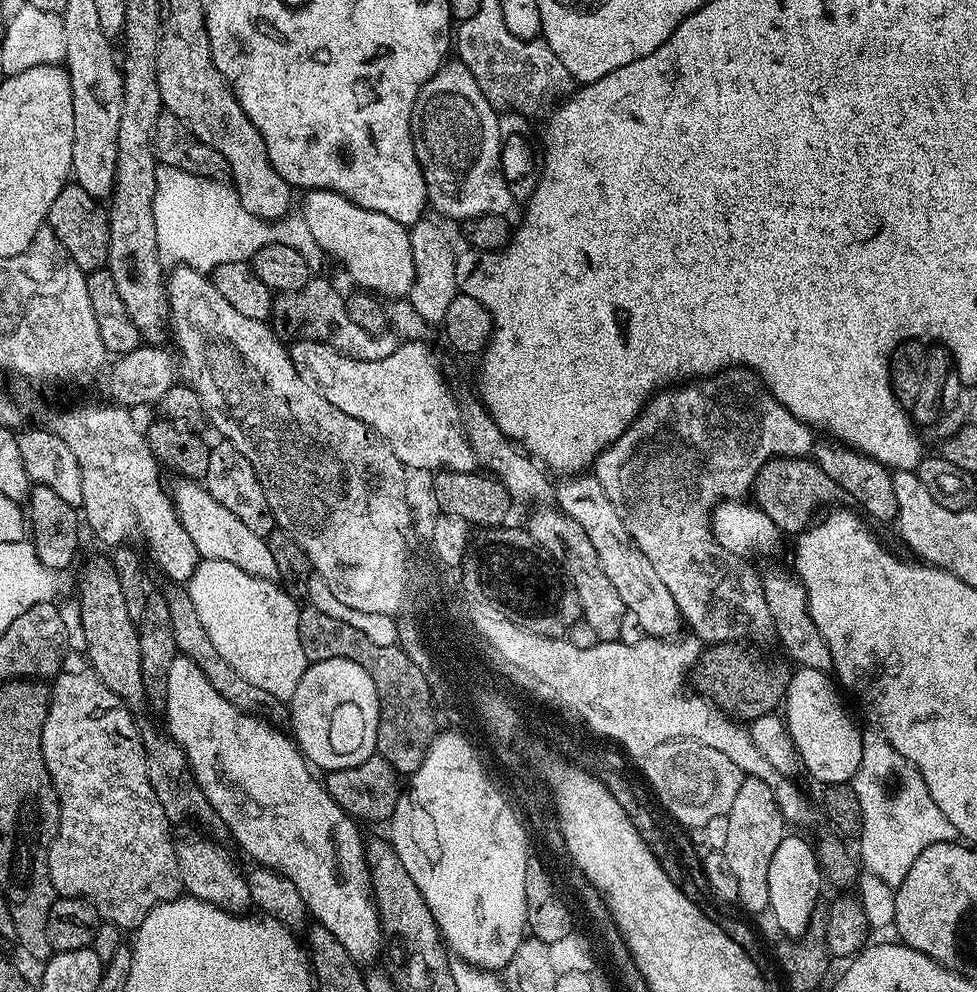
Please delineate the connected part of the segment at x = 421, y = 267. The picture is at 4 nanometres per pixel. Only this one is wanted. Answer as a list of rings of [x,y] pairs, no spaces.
[[[421,218],[411,225],[408,236],[408,252],[412,255],[412,289],[406,292],[406,299],[418,310],[418,314],[430,326],[440,326],[458,293],[456,286],[456,257],[448,236],[429,218]]]

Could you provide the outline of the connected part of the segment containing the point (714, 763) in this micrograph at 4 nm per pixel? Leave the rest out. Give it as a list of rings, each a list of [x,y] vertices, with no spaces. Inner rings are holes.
[[[671,740],[662,746],[654,746],[654,750],[643,757],[644,776],[652,783],[651,791],[655,799],[664,803],[664,808],[673,816],[677,825],[685,829],[703,829],[704,824],[719,815],[727,815],[730,806],[734,806],[734,798],[738,795],[738,788],[742,779],[742,773],[722,750],[714,750],[710,746],[700,744],[697,740]]]

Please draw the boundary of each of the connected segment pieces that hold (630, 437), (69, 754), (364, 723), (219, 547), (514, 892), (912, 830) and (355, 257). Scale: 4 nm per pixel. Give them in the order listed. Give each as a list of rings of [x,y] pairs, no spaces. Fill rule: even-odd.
[[[725,368],[722,372],[716,372],[712,376],[697,378],[691,382],[681,382],[675,386],[669,386],[656,393],[647,404],[644,411],[636,417],[636,421],[627,428],[618,439],[612,443],[596,460],[594,465],[594,475],[598,482],[606,490],[606,498],[618,510],[618,518],[622,518],[622,526],[634,538],[638,550],[650,558],[650,566],[654,566],[658,578],[666,582],[666,590],[674,594],[674,602],[678,602],[678,610],[683,623],[688,624],[693,633],[699,636],[701,641],[711,642],[712,644],[727,644],[729,642],[756,642],[752,640],[764,640],[767,636],[773,635],[772,619],[770,618],[770,606],[766,606],[764,597],[764,581],[761,573],[756,573],[756,568],[745,557],[730,554],[724,547],[717,542],[712,533],[712,512],[717,504],[724,500],[744,500],[751,493],[753,486],[758,478],[758,470],[766,466],[768,460],[774,460],[778,456],[802,456],[811,457],[814,452],[814,432],[807,424],[804,424],[774,394],[760,381],[760,377],[748,368]]]
[[[64,670],[51,681],[50,695],[48,698],[48,713],[46,722],[42,726],[41,750],[45,758],[46,770],[52,779],[53,788],[60,801],[60,828],[57,830],[56,837],[49,847],[49,874],[50,882],[54,886],[57,897],[61,896],[79,896],[82,900],[89,900],[98,910],[101,921],[115,924],[121,930],[135,930],[139,928],[140,923],[154,910],[154,906],[165,904],[171,900],[179,900],[184,892],[184,883],[178,870],[178,858],[176,857],[176,840],[170,829],[170,822],[162,810],[162,802],[158,802],[158,794],[154,794],[154,786],[150,786],[150,774],[146,774],[146,754],[142,746],[140,737],[140,726],[133,709],[127,708],[106,686],[95,672],[85,670],[85,672],[68,672]]]
[[[326,658],[305,667],[290,701],[290,732],[309,765],[324,768],[323,771],[329,773],[366,762],[366,758],[376,752],[379,721],[374,681],[358,662]]]
[[[183,478],[173,481],[172,488],[170,484],[172,505],[176,508],[182,526],[186,526],[186,534],[190,534],[190,542],[194,542],[200,557],[230,562],[254,578],[276,580],[278,565],[274,563],[274,554],[270,554],[270,546],[265,537],[254,534],[254,530],[249,530],[239,518],[234,518],[234,514],[230,514],[222,502],[214,502],[201,481]]]
[[[444,736],[444,740],[434,742],[432,752],[422,760],[424,768],[420,768],[414,781],[407,781],[400,801],[394,806],[390,821],[391,846],[398,858],[402,858],[402,866],[406,866],[418,890],[422,890],[422,898],[426,898],[426,906],[430,906],[430,914],[434,914],[445,945],[466,963],[499,973],[500,968],[507,969],[511,965],[518,946],[526,939],[528,832],[508,805],[507,798],[492,785],[482,756],[478,753],[472,756],[472,748],[468,748],[464,740]]]
[[[865,727],[861,740],[861,765],[850,781],[858,794],[858,802],[862,802],[859,863],[864,872],[882,878],[882,882],[897,889],[906,874],[910,874],[910,866],[914,866],[926,846],[947,840],[955,841],[957,835],[954,826],[950,826],[950,818],[946,818],[946,814],[938,810],[938,802],[930,798],[930,790],[926,788],[920,771],[909,760],[902,758],[894,746],[890,746],[879,728]]]
[[[313,188],[305,191],[302,215],[314,242],[324,252],[325,257],[337,260],[352,275],[353,285],[373,294],[380,294],[384,288],[384,227],[386,221],[382,214],[366,210],[352,204],[346,197],[329,188]]]

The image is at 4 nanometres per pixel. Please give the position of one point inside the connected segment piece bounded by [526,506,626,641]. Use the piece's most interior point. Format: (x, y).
(601, 606)

